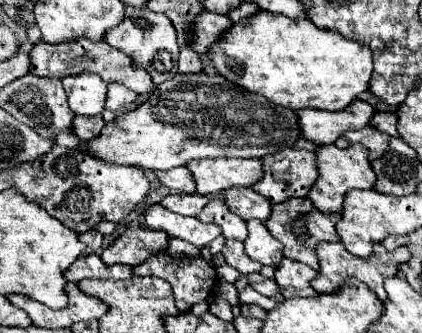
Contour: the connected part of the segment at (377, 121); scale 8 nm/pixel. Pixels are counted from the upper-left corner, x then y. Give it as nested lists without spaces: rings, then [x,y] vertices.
[[[376,112],[370,120],[370,126],[374,126],[380,132],[386,132],[394,138],[398,138],[398,116],[394,112]]]

